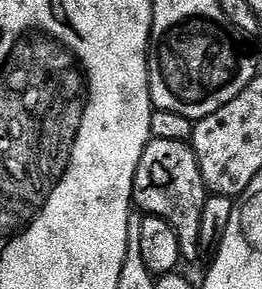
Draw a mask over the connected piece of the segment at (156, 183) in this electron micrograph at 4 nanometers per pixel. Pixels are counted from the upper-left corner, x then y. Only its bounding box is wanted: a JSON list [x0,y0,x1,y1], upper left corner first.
[133,139,208,257]

